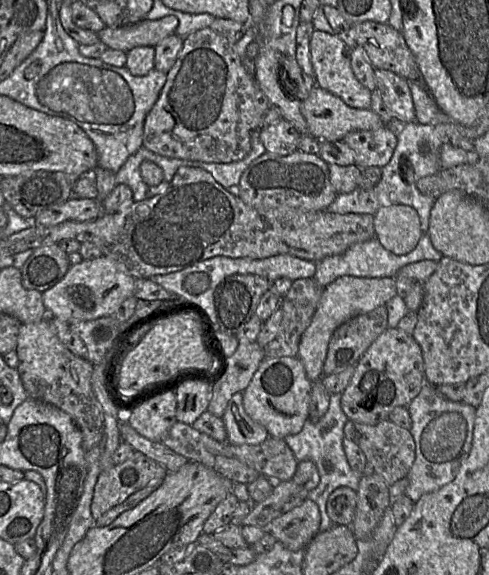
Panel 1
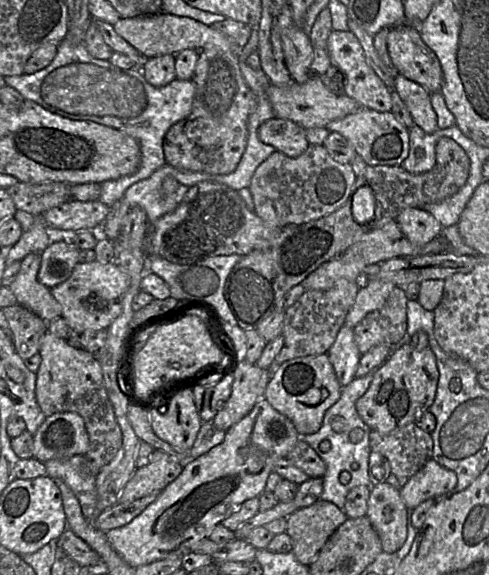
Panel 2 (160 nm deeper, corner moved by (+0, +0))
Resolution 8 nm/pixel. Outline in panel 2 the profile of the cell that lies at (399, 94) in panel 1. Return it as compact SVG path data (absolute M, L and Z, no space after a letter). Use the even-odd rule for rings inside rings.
M399 74L394 80L393 91L407 107L415 125L427 133L435 133L439 129L428 90Z

